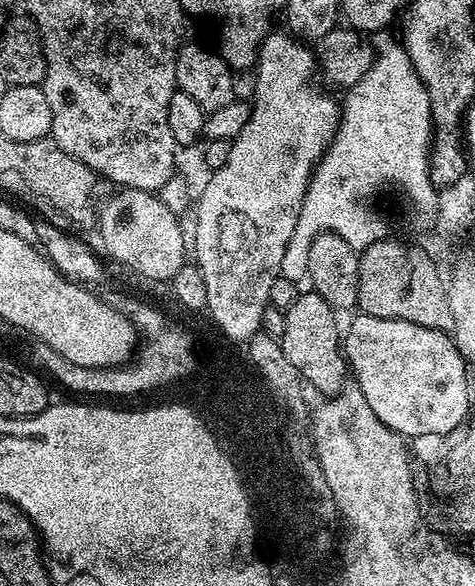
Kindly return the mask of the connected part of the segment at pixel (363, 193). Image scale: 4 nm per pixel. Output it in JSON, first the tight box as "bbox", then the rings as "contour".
{"bbox":[280,30,434,284],"contour":[[[388,30],[374,31],[371,46],[375,56],[373,64],[362,79],[344,92],[345,103],[339,107],[339,122],[333,140],[324,155],[317,160],[313,176],[309,179],[303,205],[299,209],[299,221],[295,221],[295,233],[287,241],[287,253],[283,253],[280,276],[300,284],[309,273],[309,250],[311,241],[325,231],[334,231],[354,249],[369,247],[386,234],[385,223],[377,211],[369,208],[368,199],[380,193],[384,187],[398,183],[405,191],[423,191],[429,186],[427,168],[430,166],[431,140],[434,138],[432,113],[429,109],[428,90],[416,73],[408,53],[399,42],[398,36],[389,35]]]}

